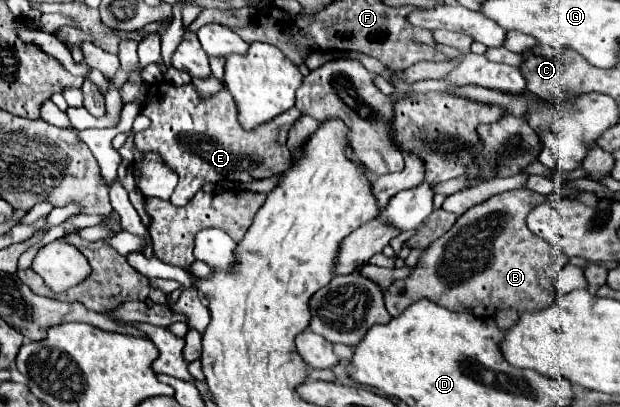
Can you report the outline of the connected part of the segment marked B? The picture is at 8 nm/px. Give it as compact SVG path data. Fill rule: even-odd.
M511 190L471 206L447 234L427 248L411 276L395 280L387 288L389 314L397 316L421 298L431 298L453 312L477 316L493 316L503 308L523 312L549 306L557 298L557 272L569 264L569 258L527 228L527 214L543 202L547 202L547 196L539 192Z

